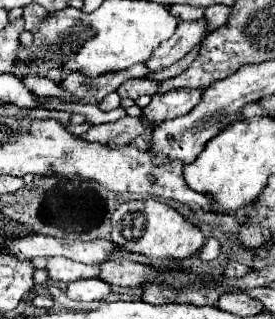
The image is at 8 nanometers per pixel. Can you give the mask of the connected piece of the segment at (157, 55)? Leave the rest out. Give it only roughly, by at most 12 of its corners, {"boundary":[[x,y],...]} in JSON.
{"boundary":[[205,20],[181,22],[145,66],[159,72],[181,60],[205,34]]}

